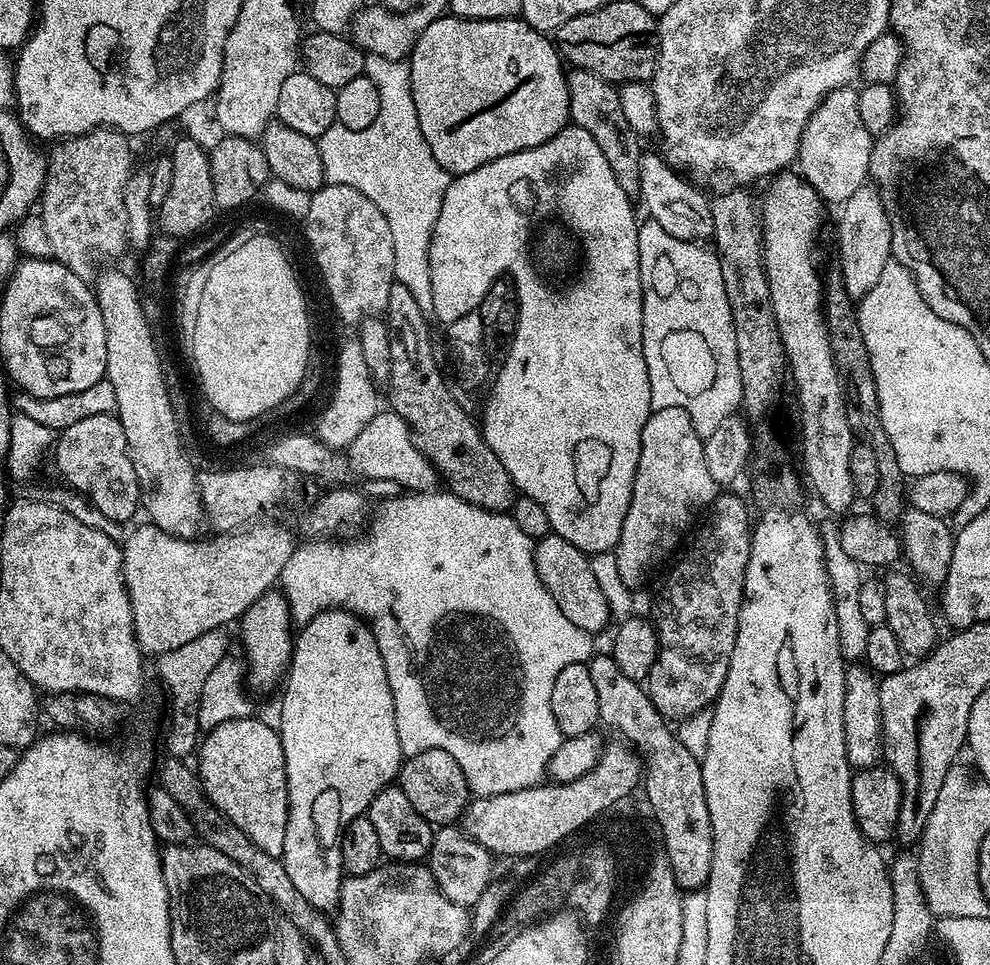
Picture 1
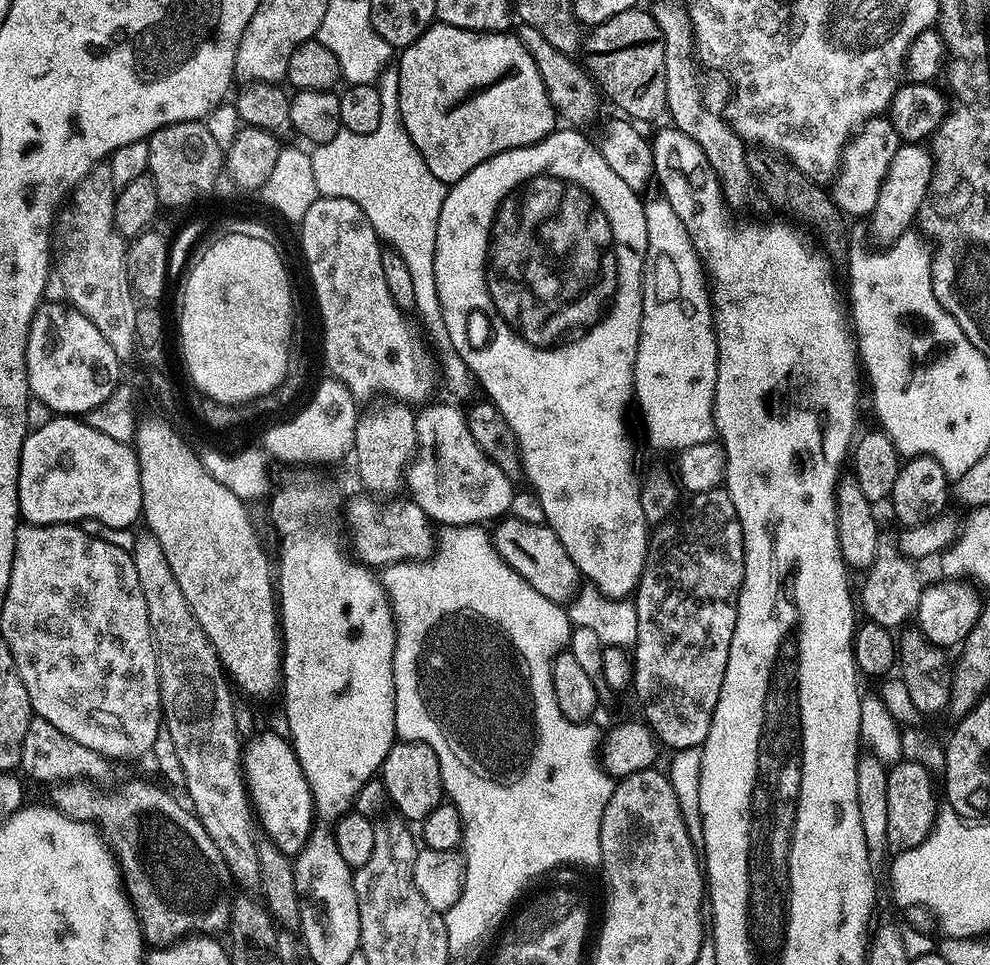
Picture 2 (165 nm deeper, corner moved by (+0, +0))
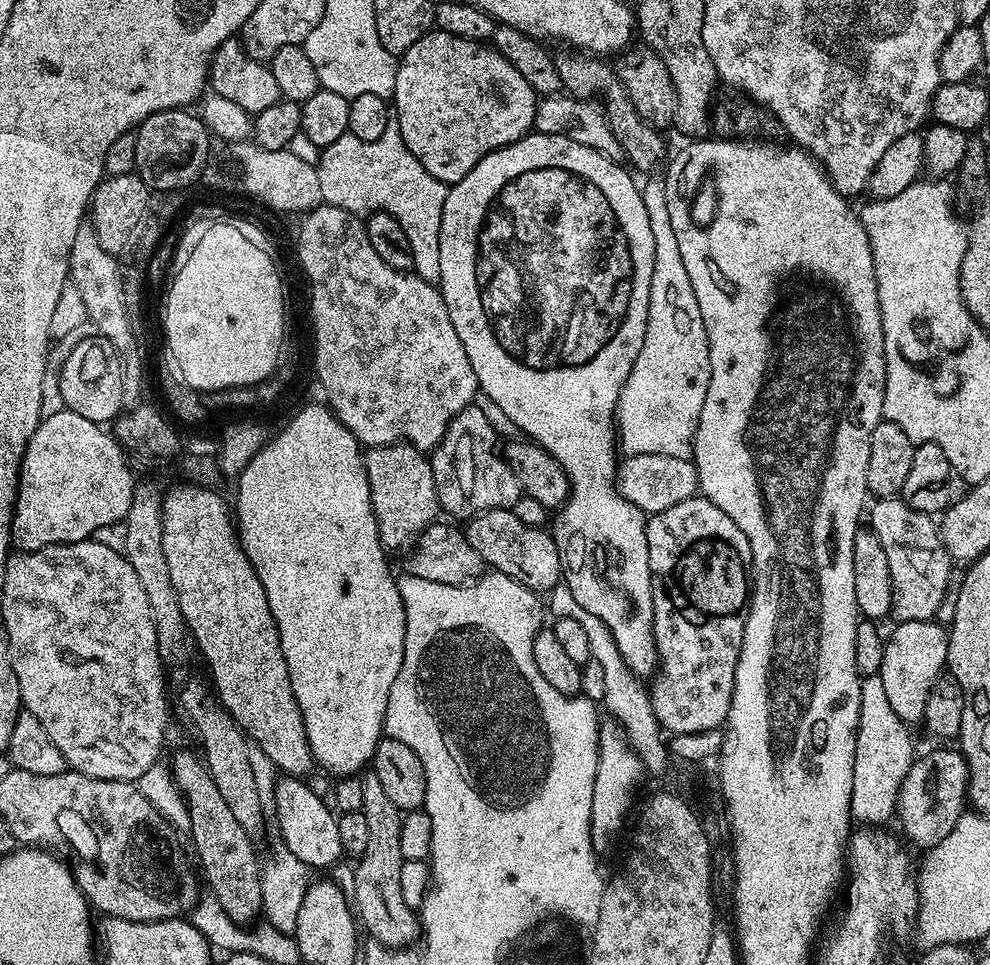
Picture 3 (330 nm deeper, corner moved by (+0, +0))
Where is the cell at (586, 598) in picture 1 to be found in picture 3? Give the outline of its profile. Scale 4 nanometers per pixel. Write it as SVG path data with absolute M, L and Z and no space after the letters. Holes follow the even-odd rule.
M506 508L482 512L467 524L465 536L491 569L506 574L540 594L550 592L554 585L561 583L563 564L551 533L543 527L525 525L511 509Z

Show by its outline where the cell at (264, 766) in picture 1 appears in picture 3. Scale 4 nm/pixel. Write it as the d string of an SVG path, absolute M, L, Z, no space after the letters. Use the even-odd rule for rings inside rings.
M284 776L277 779L276 795L276 824L280 827L280 836L283 847L294 854L309 869L328 868L342 860L344 851L342 841L338 838L338 826L336 825L337 813L331 807L324 805L324 800L311 788L304 784L303 779L295 776Z

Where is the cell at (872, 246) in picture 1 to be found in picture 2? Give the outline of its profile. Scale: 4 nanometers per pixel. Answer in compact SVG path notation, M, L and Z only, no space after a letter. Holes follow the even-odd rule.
M920 142L901 143L900 148L894 154L894 162L890 162L890 170L878 190L878 202L870 217L872 236L880 243L877 245L893 244L902 233L913 227L914 221L919 217L920 207L926 198L931 181L931 151Z

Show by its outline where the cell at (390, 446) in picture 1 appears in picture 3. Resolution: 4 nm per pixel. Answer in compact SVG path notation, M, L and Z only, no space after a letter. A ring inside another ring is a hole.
M474 406L463 408L458 415L448 423L440 444L431 453L432 474L436 483L436 499L439 507L444 508L452 516L466 516L473 518L482 512L492 511L495 508L513 509L522 495L518 478L511 472L510 466L504 459L501 449L497 446L496 431L486 422L486 414Z

